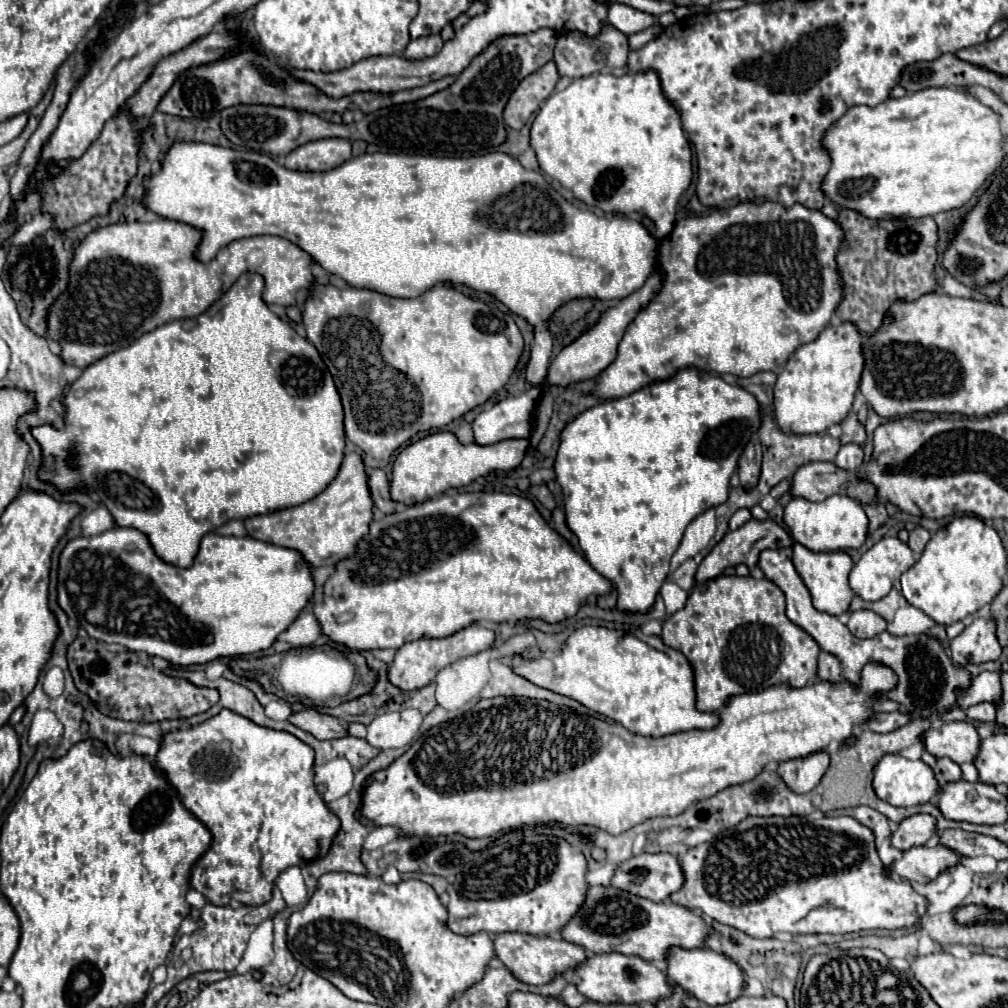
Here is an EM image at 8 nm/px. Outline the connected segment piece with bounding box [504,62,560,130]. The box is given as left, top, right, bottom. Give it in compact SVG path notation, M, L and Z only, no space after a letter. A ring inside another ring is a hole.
M554 62L544 64L534 74L526 76L518 88L512 92L506 108L504 108L504 120L510 128L520 130L530 114L542 106L542 102L554 92L556 84L560 80L558 68Z

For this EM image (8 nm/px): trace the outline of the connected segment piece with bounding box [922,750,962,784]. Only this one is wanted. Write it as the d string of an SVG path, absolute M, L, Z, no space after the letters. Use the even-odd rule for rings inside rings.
M924 750L922 760L934 770L936 780L938 780L940 784L944 784L944 782L958 782L958 780L962 778L962 770L960 770L960 766L958 766L956 762L948 760L948 758L938 758L938 760L936 760L936 758L932 758L932 756Z

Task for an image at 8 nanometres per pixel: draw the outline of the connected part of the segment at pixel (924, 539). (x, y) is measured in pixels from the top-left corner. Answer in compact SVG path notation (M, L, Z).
M916 526L912 532L910 532L910 540L908 540L908 546L916 552L916 554L922 554L922 550L926 548L930 540L930 532L922 526Z

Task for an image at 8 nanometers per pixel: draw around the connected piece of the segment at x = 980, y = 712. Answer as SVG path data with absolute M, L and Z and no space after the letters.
M982 702L982 704L976 704L976 706L968 708L966 716L970 720L978 720L978 722L994 722L996 720L996 708L988 702Z

